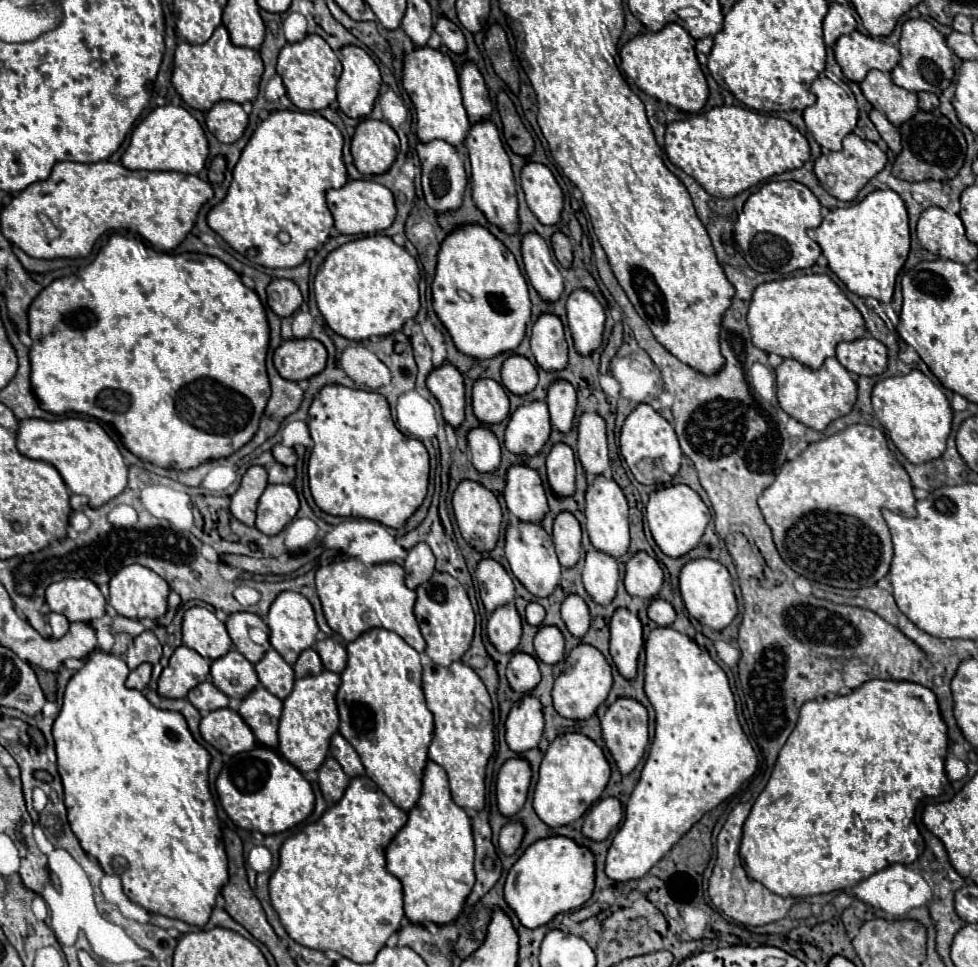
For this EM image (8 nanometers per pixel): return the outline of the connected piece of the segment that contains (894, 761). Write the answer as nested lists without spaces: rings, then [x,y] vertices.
[[[877,678],[877,680],[867,680],[863,686],[855,688],[847,696],[835,696],[831,700],[819,698],[819,700],[805,702],[799,710],[799,720],[797,720],[795,730],[791,732],[791,736],[787,738],[785,746],[779,752],[777,764],[773,768],[773,774],[771,774],[765,790],[755,800],[751,814],[743,824],[741,858],[745,862],[745,870],[749,870],[747,874],[779,896],[801,896],[801,898],[805,898],[805,896],[813,896],[813,894],[827,894],[833,890],[851,888],[857,882],[865,880],[867,876],[871,876],[871,874],[875,874],[875,872],[879,872],[879,870],[883,870],[895,862],[911,864],[913,860],[917,860],[917,856],[925,848],[913,816],[915,816],[917,804],[923,798],[939,796],[945,790],[945,786],[949,784],[949,778],[945,774],[947,752],[949,752],[947,724],[941,716],[937,696],[933,690],[929,690],[927,686],[921,686],[917,682],[911,682],[911,680],[879,680]]]

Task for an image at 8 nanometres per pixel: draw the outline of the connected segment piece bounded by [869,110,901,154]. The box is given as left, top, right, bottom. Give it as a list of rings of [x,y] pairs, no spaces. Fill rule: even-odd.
[[[873,110],[873,112],[869,114],[869,118],[871,118],[871,122],[875,124],[875,128],[879,130],[881,138],[887,142],[887,146],[889,146],[895,154],[899,154],[899,152],[901,152],[899,130],[897,130],[897,128],[887,120],[887,116],[883,116],[883,112],[879,112],[879,110]]]

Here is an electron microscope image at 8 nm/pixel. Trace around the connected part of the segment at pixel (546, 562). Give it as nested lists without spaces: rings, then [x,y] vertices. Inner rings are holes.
[[[513,520],[507,526],[507,534],[505,534],[505,556],[509,560],[511,572],[515,574],[515,578],[521,580],[521,584],[533,594],[533,596],[549,596],[559,578],[561,578],[561,564],[557,560],[555,554],[555,546],[551,536],[543,530],[543,526],[535,524],[535,522],[521,522],[521,520]]]

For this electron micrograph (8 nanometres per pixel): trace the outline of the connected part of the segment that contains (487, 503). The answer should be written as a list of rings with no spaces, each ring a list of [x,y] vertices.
[[[463,480],[453,492],[453,512],[461,524],[461,536],[479,552],[489,552],[501,530],[501,504],[479,482]]]

